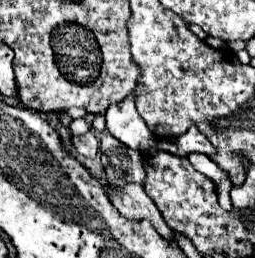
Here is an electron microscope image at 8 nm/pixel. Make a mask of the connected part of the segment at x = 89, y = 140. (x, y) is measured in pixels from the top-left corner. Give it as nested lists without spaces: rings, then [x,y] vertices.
[[[86,133],[86,135],[78,135],[78,137],[72,137],[72,143],[76,147],[76,151],[84,157],[96,157],[98,153],[98,139],[94,137],[94,133]]]

